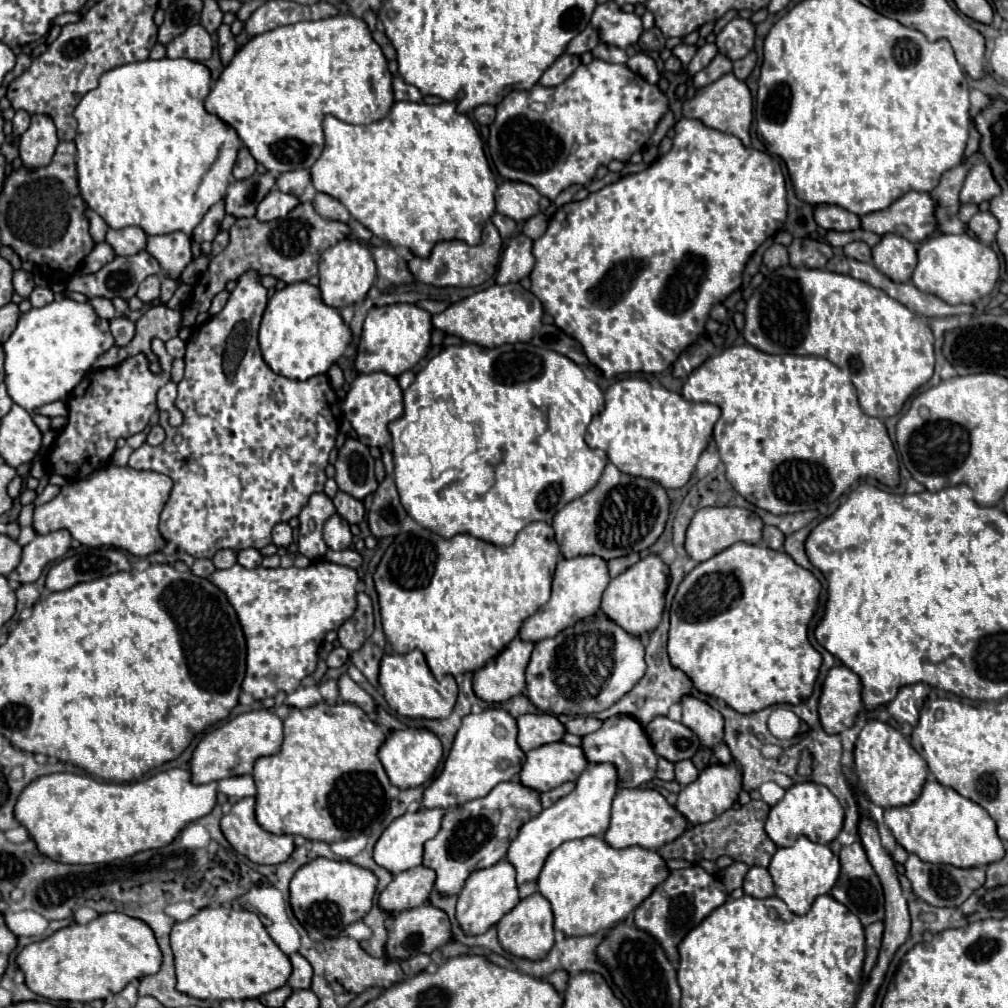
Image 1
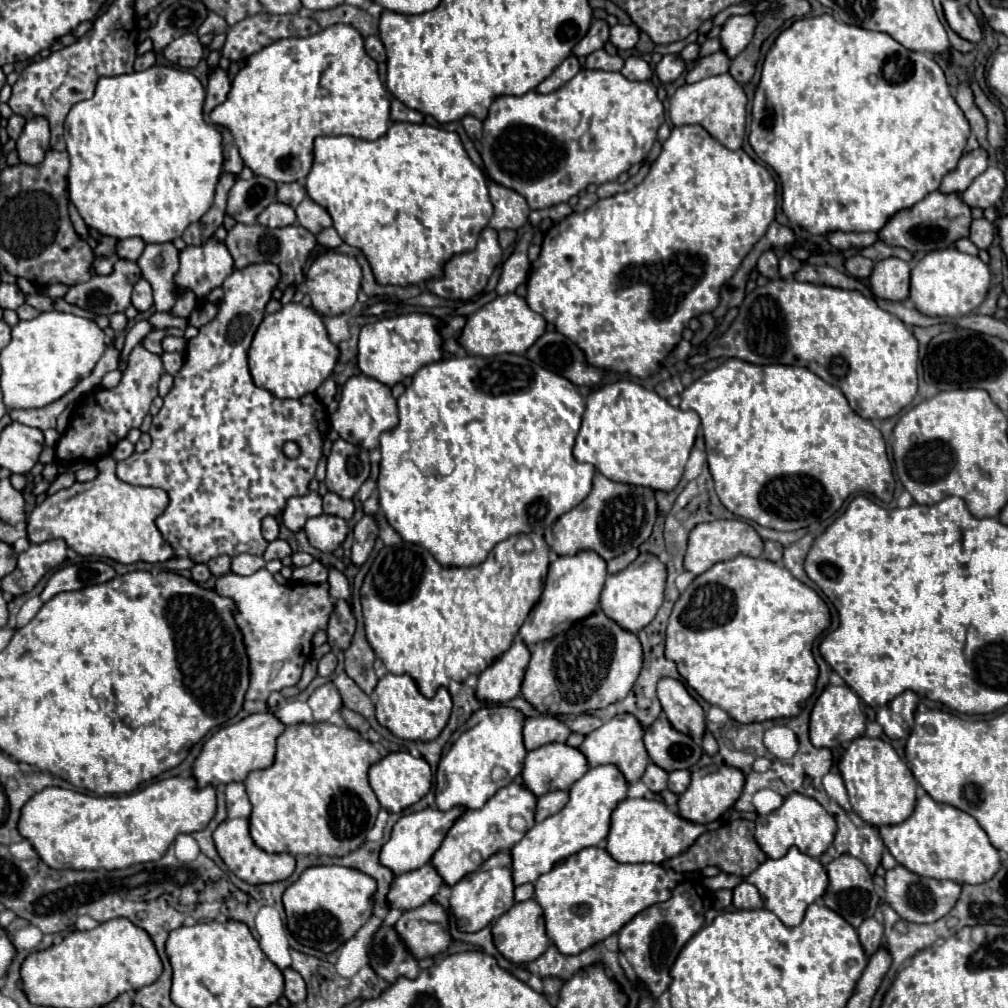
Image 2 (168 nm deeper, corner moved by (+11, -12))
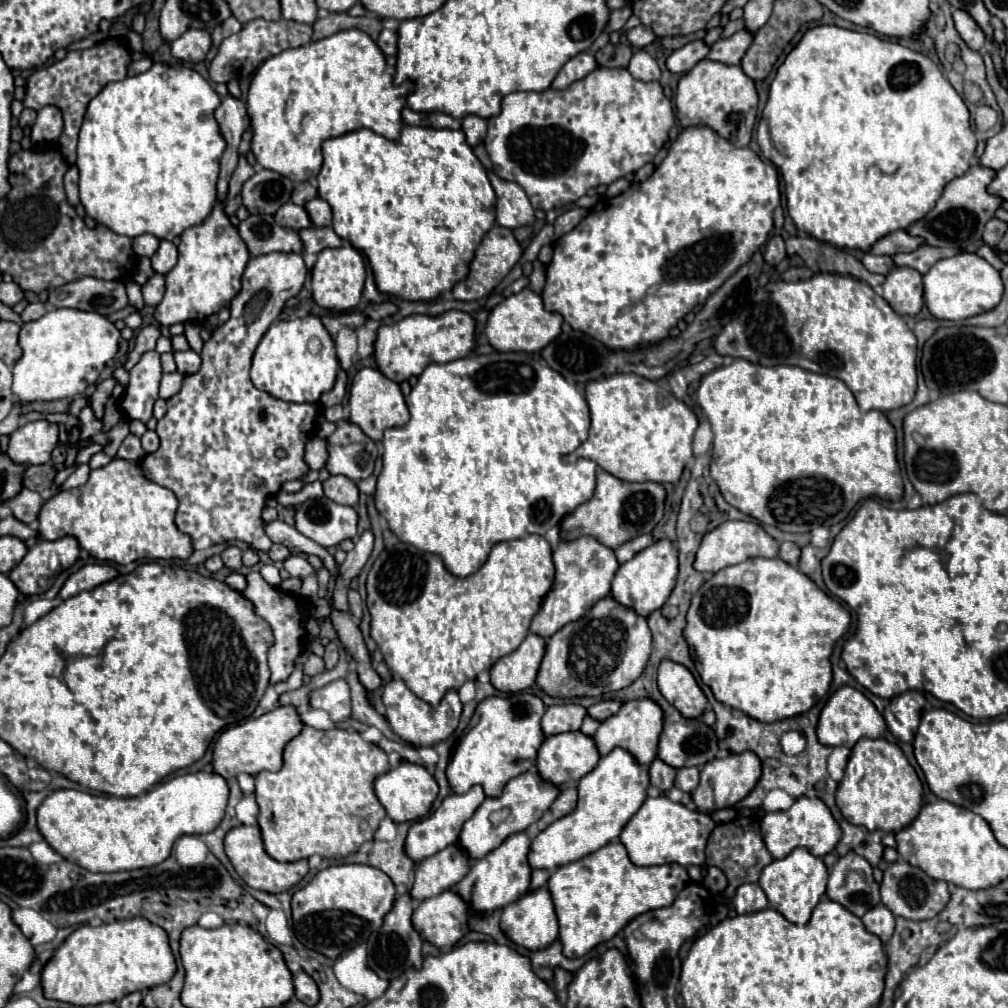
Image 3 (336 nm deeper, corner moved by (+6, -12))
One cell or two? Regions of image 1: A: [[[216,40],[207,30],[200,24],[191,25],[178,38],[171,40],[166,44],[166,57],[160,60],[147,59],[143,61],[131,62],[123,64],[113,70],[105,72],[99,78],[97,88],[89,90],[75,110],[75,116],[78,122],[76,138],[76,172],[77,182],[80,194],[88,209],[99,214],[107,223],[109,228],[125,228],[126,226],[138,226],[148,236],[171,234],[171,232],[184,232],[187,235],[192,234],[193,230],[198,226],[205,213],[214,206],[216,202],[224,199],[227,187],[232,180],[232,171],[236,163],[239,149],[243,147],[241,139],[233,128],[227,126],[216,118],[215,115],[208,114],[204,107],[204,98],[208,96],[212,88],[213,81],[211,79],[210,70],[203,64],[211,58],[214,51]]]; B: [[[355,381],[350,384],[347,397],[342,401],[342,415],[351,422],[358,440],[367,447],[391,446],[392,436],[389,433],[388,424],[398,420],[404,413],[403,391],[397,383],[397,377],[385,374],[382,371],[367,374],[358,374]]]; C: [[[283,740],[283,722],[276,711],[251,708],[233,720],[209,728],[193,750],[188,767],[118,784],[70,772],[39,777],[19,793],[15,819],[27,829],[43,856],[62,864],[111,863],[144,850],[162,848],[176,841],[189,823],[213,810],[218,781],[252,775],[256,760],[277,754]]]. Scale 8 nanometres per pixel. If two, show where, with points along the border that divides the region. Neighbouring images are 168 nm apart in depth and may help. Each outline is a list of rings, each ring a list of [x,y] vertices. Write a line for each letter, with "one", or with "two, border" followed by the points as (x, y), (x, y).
A: two, border (166, 57), (186, 57), (202, 63)
B: one
C: two, border (188, 766), (192, 782), (217, 782)

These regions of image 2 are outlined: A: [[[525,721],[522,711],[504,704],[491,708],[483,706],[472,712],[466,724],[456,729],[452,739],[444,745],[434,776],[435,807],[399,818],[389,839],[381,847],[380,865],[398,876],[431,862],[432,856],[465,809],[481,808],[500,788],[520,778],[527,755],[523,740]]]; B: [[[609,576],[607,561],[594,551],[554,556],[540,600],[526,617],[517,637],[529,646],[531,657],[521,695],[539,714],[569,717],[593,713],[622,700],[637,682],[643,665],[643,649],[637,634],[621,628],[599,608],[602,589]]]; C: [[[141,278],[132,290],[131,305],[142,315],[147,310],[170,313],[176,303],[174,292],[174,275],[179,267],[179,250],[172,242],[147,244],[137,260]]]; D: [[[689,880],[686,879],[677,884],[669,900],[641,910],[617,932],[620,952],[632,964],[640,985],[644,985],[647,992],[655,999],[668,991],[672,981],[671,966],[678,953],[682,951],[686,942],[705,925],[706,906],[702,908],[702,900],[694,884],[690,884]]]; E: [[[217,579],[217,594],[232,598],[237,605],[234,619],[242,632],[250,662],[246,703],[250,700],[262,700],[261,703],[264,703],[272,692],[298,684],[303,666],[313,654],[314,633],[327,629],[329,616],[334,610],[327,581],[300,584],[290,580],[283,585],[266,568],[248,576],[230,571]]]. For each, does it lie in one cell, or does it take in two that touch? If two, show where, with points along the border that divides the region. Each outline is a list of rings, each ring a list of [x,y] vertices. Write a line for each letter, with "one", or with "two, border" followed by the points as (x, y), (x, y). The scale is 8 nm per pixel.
A: two, border (435, 807), (447, 810), (454, 805), (460, 805), (464, 809)
B: two, border (598, 606), (594, 611), (575, 621), (550, 639), (543, 639), (529, 647)
C: two, border (141, 277), (151, 286), (153, 309)
D: one
E: one

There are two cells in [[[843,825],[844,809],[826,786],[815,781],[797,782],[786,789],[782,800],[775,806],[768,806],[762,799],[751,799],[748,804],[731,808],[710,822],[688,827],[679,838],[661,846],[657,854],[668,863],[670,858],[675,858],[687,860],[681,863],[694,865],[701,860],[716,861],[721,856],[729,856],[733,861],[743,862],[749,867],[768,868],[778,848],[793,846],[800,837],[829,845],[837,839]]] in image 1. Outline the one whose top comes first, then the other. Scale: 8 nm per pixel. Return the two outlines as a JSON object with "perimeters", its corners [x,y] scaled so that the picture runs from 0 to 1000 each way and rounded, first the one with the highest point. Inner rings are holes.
{"perimeters":[[[[809,775],[791,776],[780,783],[779,789],[769,800],[764,801],[758,823],[772,841],[787,839],[790,832],[800,830],[805,835],[822,838],[830,832],[837,818],[837,803],[832,794],[819,780]]],[[[745,793],[742,798],[725,802],[704,815],[683,820],[674,831],[656,839],[652,847],[663,856],[666,855],[665,851],[670,851],[670,853],[682,853],[676,856],[688,858],[695,853],[710,854],[715,849],[723,849],[727,854],[737,855],[743,860],[762,861],[765,851],[772,843],[758,823],[758,814],[762,812],[763,806],[764,800],[756,793]]]]}

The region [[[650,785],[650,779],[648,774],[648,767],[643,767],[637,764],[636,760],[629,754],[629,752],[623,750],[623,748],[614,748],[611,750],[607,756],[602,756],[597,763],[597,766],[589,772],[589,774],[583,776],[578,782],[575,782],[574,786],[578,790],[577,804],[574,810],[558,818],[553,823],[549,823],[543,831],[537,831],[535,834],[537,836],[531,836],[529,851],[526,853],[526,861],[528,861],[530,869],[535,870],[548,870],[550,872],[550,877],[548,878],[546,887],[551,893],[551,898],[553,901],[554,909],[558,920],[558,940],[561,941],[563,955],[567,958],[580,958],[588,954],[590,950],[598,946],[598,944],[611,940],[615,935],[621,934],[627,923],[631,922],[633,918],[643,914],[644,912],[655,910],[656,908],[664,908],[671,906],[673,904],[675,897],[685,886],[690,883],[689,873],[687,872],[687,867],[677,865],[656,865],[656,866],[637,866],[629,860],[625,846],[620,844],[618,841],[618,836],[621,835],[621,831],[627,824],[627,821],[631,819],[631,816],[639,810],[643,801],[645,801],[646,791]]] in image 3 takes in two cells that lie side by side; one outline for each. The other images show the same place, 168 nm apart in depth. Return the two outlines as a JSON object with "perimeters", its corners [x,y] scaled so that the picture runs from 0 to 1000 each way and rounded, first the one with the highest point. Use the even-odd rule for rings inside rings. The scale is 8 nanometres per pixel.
{"perimeters":[[[[609,742],[602,750],[595,751],[592,760],[569,778],[573,784],[569,804],[545,816],[539,824],[531,825],[533,829],[527,829],[525,844],[522,846],[526,862],[548,866],[552,861],[577,853],[597,839],[611,834],[622,814],[640,795],[644,779],[643,761],[632,758],[618,742]]],[[[606,834],[594,843],[583,847],[577,853],[552,861],[546,866],[542,880],[547,886],[554,913],[554,933],[557,934],[559,947],[575,950],[583,946],[593,937],[616,927],[622,916],[639,905],[659,901],[668,897],[670,890],[685,876],[682,860],[672,858],[632,859],[624,853],[620,839],[615,834]]]]}

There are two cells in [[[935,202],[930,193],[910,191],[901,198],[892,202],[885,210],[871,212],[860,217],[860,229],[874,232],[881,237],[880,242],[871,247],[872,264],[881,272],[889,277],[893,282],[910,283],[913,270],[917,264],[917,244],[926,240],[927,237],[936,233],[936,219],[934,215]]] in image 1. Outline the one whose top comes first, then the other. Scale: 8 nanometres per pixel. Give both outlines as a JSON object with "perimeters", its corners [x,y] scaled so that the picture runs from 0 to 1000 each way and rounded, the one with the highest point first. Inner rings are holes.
{"perimeters":[[[[903,189],[878,208],[854,214],[853,227],[872,234],[890,232],[911,242],[929,231],[927,208],[928,200],[923,191]]],[[[880,231],[864,245],[865,262],[886,280],[903,281],[910,262],[910,242]]]]}

